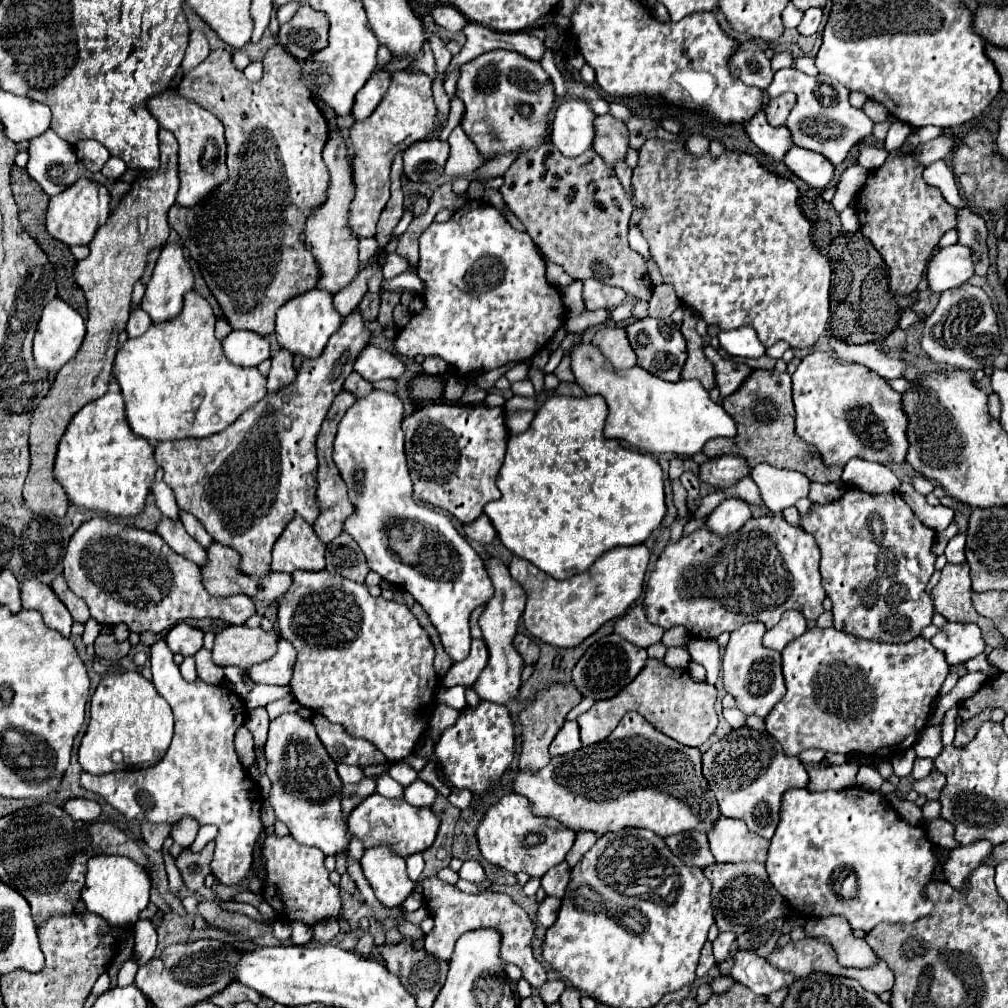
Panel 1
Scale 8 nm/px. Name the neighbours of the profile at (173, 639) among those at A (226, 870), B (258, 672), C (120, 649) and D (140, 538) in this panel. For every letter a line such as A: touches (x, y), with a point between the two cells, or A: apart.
A: touches (168, 646)
B: apart
C: apart
D: touches (177, 623)

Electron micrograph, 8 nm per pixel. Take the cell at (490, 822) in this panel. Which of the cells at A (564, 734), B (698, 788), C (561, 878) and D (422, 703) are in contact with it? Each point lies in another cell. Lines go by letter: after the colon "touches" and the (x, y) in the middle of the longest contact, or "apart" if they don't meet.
A: apart
B: touches (544, 815)
C: touches (552, 867)
D: apart

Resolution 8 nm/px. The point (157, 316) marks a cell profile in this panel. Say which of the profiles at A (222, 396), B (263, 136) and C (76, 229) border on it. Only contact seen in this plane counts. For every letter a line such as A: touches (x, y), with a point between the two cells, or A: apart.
A: touches (178, 314)
B: touches (184, 248)
C: apart

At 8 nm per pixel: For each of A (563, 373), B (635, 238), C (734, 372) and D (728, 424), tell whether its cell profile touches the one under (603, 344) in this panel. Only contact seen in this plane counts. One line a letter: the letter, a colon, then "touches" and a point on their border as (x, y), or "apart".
A: apart
B: apart
C: apart
D: touches (608, 360)

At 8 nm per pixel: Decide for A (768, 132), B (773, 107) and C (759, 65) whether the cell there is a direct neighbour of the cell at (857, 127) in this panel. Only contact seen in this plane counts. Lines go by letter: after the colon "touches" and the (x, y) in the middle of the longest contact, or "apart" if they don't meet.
A: touches (791, 135)
B: touches (794, 104)
C: touches (771, 81)

